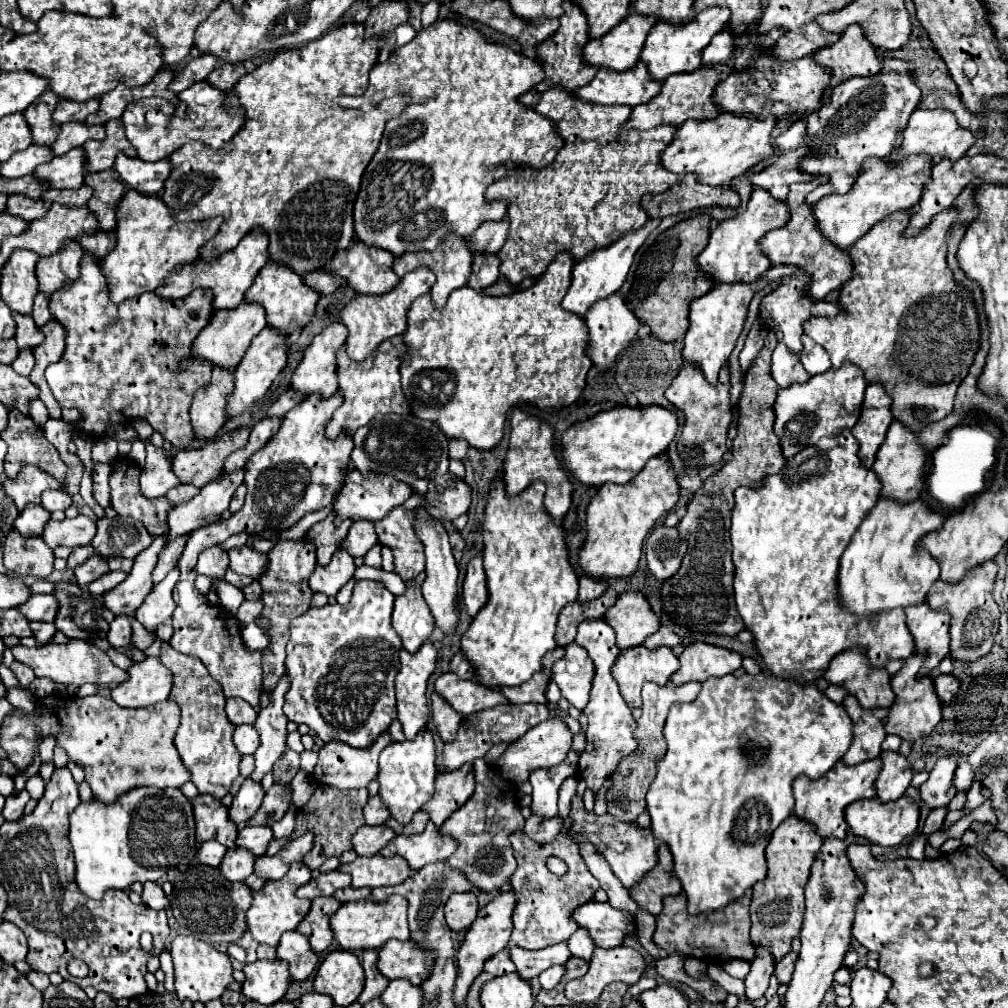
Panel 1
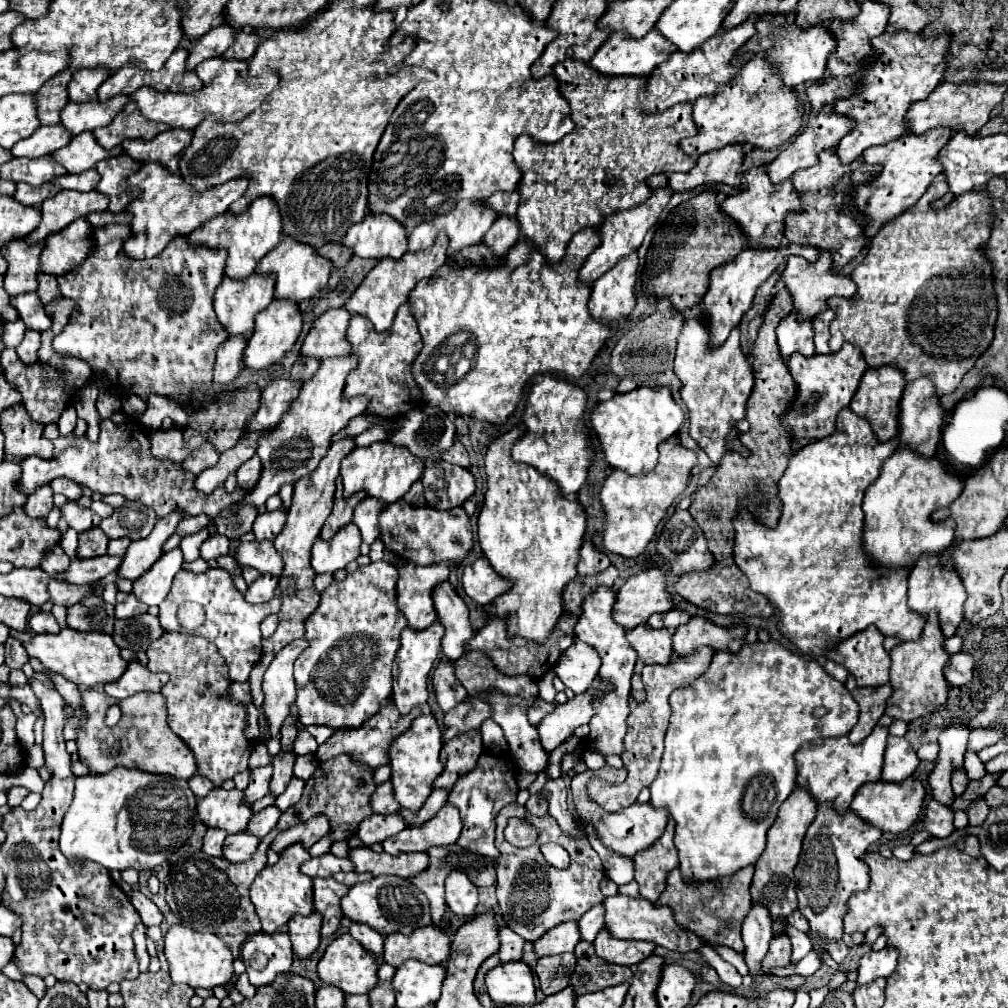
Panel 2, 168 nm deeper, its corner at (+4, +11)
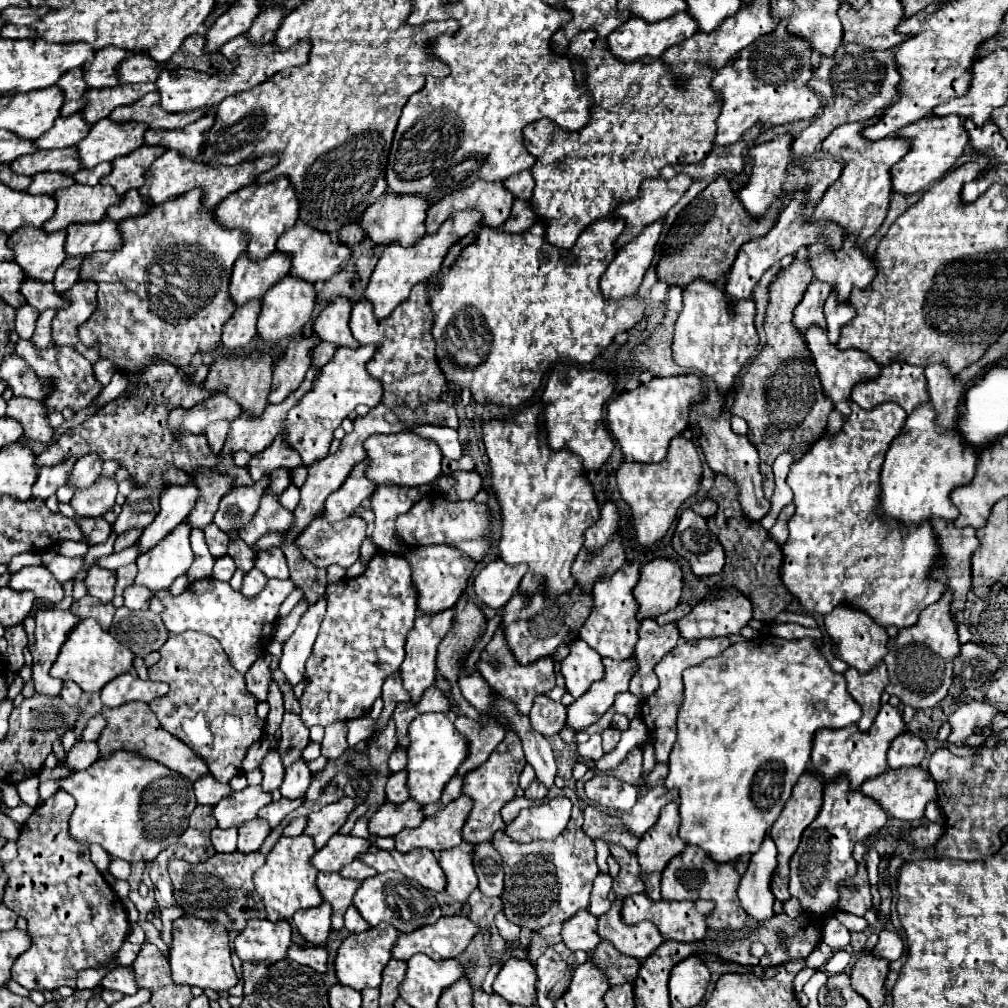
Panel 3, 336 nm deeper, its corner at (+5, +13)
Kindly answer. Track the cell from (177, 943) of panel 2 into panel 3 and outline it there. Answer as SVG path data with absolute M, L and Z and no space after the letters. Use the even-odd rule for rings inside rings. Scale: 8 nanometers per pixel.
M181 916L173 924L173 944L169 950L169 962L173 980L177 984L189 984L199 988L211 988L215 992L229 990L237 984L237 974L231 964L229 932L215 922L199 920L195 916Z

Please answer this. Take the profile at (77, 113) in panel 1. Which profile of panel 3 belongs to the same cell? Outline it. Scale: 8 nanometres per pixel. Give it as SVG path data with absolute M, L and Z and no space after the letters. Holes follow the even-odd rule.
M103 48L95 54L91 64L83 64L83 78L89 84L89 88L117 86L119 80L115 80L115 68L119 68L127 54L129 52L123 52L123 48Z

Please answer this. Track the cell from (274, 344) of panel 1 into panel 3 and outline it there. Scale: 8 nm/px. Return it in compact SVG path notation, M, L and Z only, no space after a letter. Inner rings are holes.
M285 276L263 296L263 308L257 320L257 332L263 340L277 342L281 338L297 336L303 328L303 324L309 322L313 314L313 306L317 300L317 292L313 284L307 284L307 280L295 280L295 276Z

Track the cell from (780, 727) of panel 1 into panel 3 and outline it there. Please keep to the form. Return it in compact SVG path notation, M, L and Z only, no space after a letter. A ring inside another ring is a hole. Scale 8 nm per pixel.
M759 636L747 642L739 642L729 646L721 656L709 658L699 666L687 668L683 672L683 682L685 682L685 700L679 710L677 718L677 742L673 746L673 752L669 756L669 776L665 780L667 788L677 788L681 798L679 798L679 812L681 812L681 828L679 836L687 844L701 846L713 860L717 862L729 862L739 856L751 856L759 850L765 834L771 830L773 822L781 814L785 802L791 796L791 790L797 782L797 778L807 770L807 760L811 758L811 746L813 746L813 734L819 728L845 728L849 724L857 724L861 718L861 708L859 704L851 698L847 692L847 682L843 674L837 674L831 670L829 662L823 658L819 644L815 640L785 640L779 636Z

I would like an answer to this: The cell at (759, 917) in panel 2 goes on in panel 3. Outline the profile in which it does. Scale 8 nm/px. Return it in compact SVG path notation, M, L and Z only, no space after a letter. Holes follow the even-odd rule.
M765 836L759 852L749 860L747 872L739 882L739 900L743 910L755 920L763 922L773 914L775 896L771 892L771 876L777 864L777 848L771 836Z

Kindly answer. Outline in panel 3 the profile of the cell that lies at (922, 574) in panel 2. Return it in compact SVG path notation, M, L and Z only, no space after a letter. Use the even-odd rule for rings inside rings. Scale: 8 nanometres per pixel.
M951 520L931 522L937 530L939 544L945 554L943 564L933 570L933 576L945 580L953 590L951 612L957 614L965 608L967 592L971 588L971 556L975 554L975 550L979 550L979 540L973 528L955 528Z

